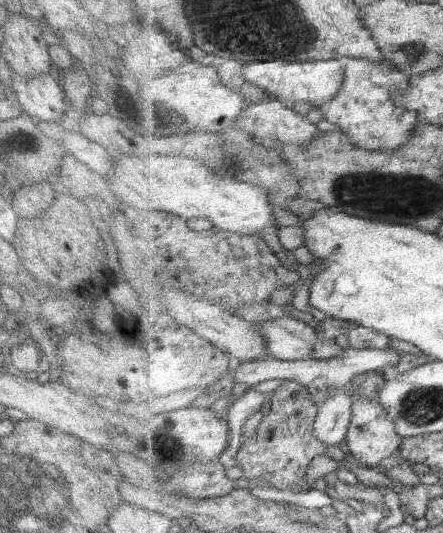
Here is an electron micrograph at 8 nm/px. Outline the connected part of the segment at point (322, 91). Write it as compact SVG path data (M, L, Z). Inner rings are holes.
M254 60L243 62L242 70L244 70L245 79L251 86L260 87L269 95L273 95L287 104L303 100L312 107L321 106L336 98L345 84L345 70L339 60L310 62L290 62L290 60L263 62Z

